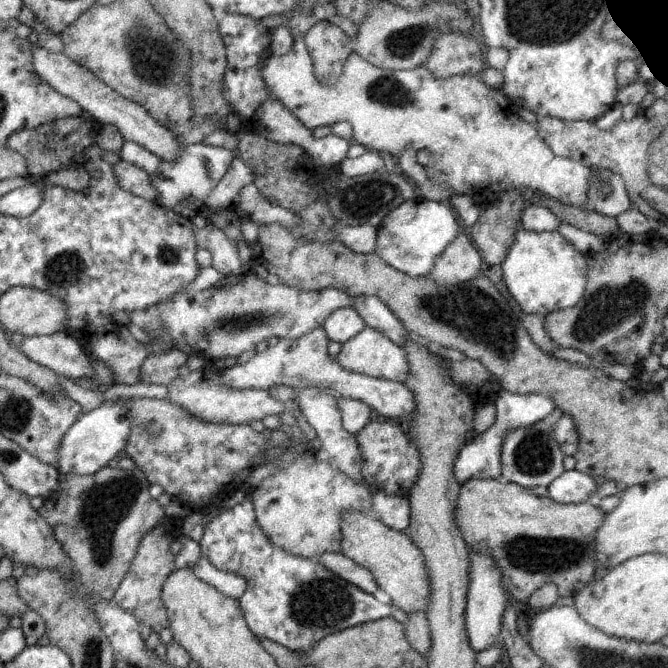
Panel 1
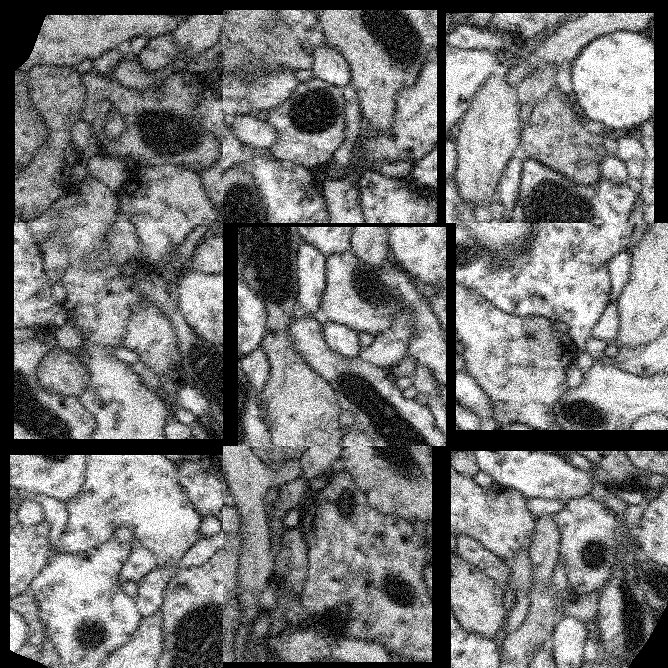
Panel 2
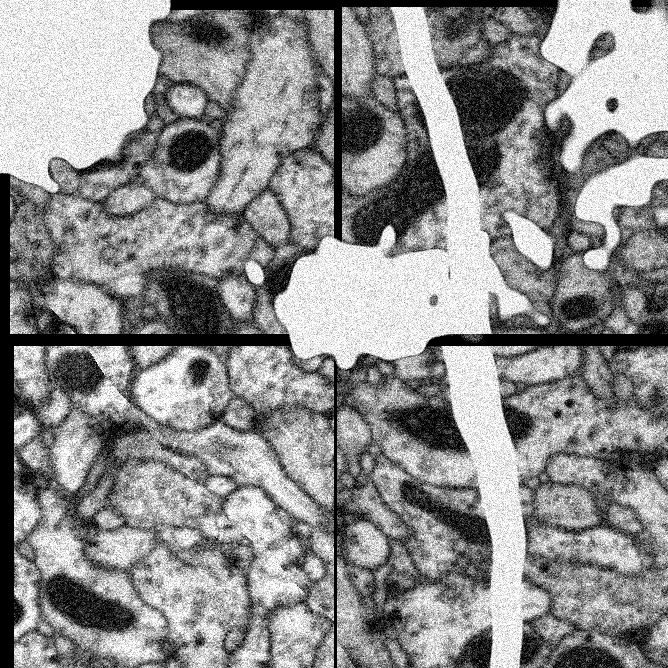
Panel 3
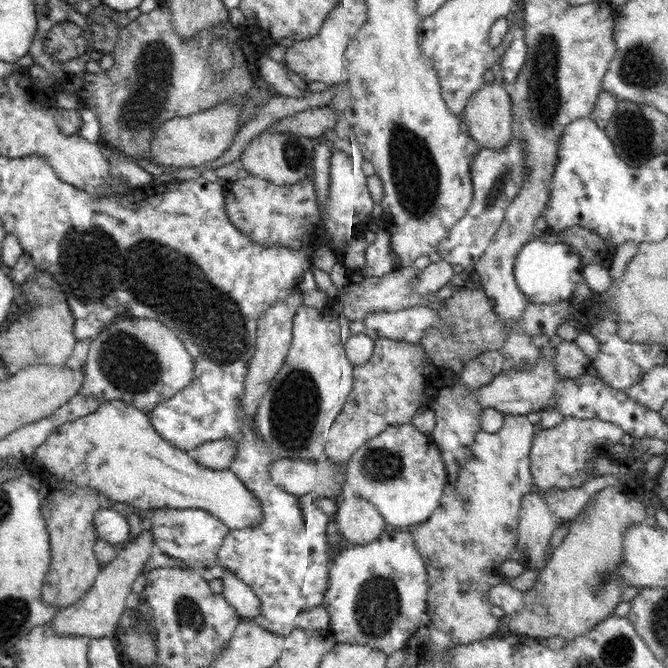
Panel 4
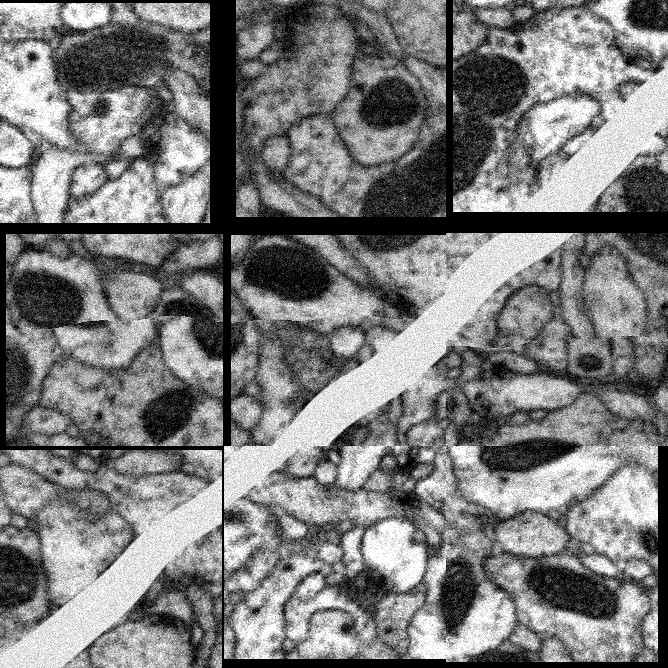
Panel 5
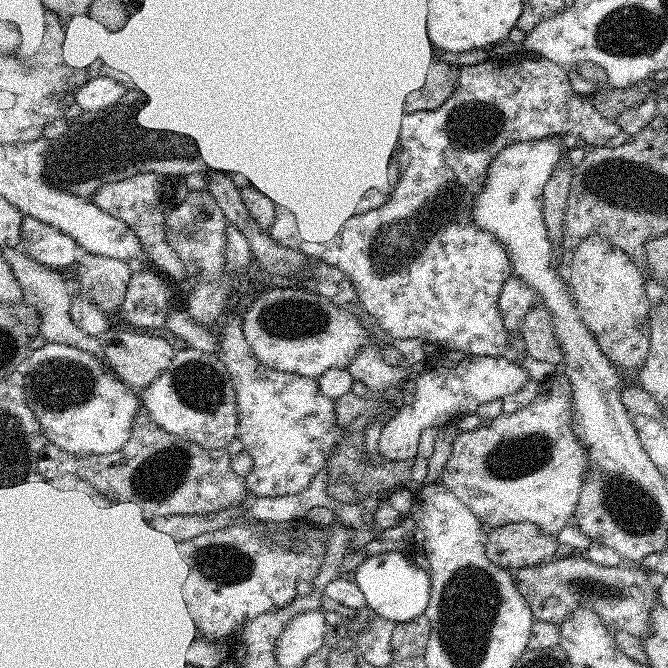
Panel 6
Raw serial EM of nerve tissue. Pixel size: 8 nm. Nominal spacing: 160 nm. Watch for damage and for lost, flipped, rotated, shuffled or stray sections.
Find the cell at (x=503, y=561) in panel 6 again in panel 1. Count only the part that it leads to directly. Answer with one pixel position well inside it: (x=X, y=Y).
(x=27, y=310)

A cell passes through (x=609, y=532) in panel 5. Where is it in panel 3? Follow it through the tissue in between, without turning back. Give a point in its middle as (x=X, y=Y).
(x=631, y=486)

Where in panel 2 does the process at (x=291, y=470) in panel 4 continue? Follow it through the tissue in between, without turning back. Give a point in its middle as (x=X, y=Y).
(x=311, y=265)

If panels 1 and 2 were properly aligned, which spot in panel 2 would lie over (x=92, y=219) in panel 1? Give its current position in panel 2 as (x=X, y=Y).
(x=356, y=592)

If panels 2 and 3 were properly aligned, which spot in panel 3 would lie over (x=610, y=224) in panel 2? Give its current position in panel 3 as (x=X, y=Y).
(x=520, y=122)

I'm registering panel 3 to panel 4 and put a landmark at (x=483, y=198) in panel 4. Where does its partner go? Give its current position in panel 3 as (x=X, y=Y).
(x=435, y=499)

